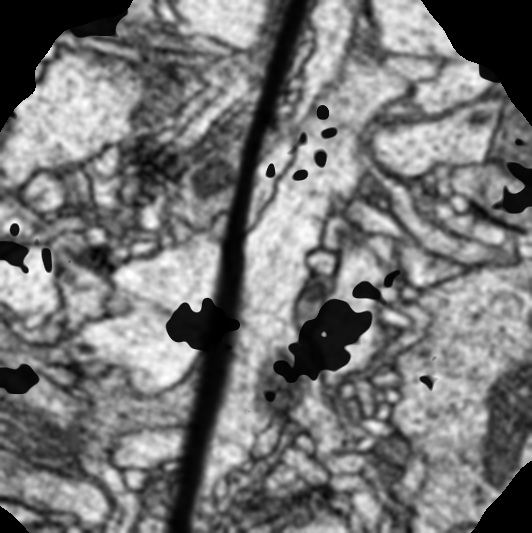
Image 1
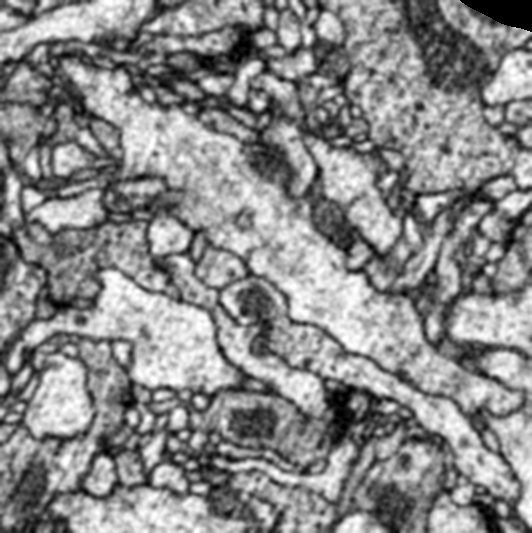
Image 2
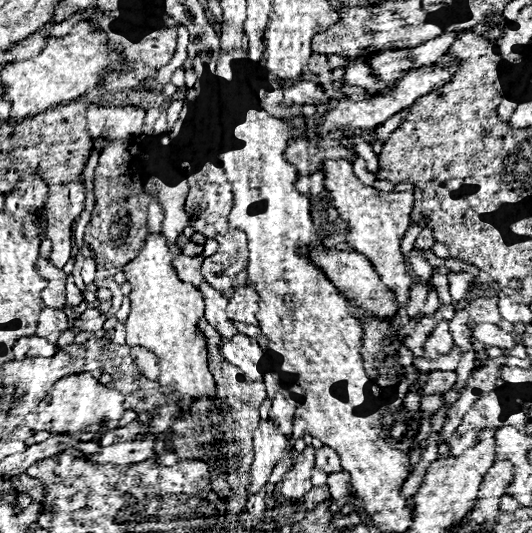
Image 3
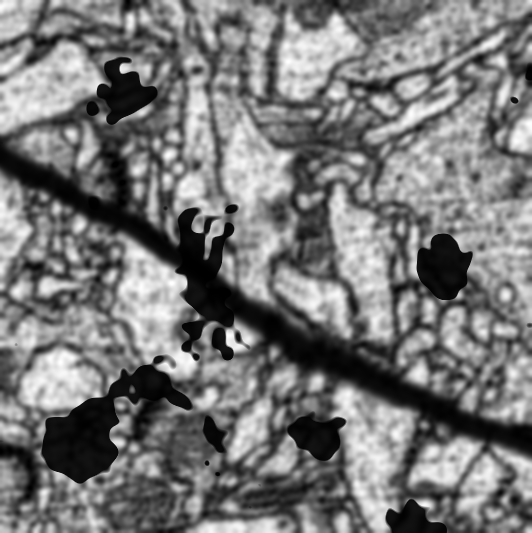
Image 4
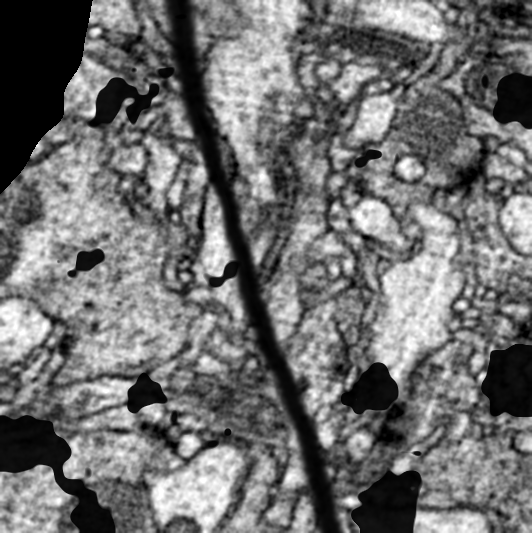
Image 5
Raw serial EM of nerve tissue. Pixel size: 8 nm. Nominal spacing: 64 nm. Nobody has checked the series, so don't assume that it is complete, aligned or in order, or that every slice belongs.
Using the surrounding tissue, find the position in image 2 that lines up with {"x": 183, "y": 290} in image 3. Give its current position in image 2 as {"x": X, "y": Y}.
{"x": 207, "y": 335}

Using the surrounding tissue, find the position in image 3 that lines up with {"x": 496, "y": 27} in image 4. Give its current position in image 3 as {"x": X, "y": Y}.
{"x": 495, "y": 3}

